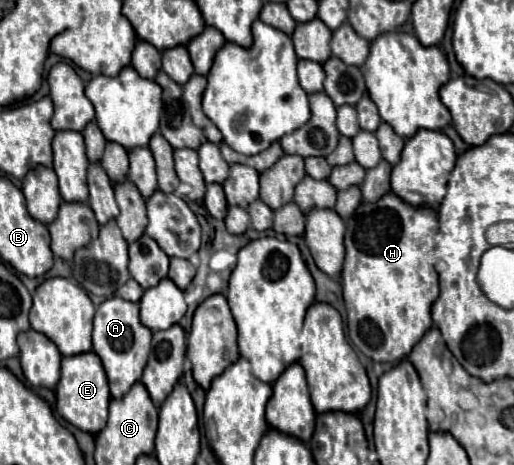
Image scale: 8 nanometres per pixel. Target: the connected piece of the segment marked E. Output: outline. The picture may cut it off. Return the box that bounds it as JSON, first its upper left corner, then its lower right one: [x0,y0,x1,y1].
[56,351,110,435]

